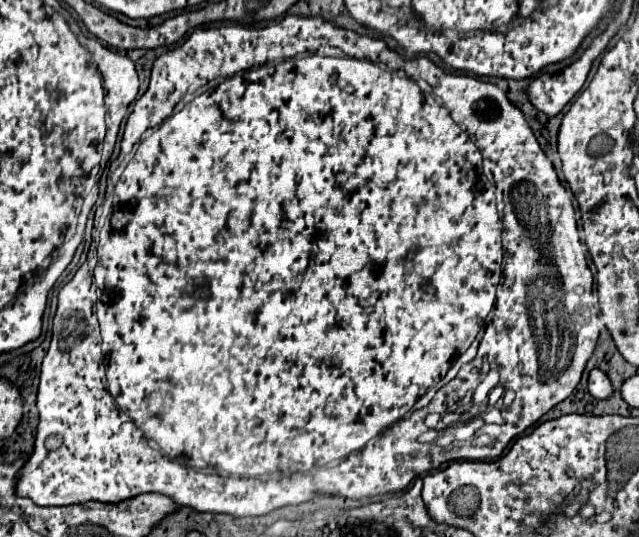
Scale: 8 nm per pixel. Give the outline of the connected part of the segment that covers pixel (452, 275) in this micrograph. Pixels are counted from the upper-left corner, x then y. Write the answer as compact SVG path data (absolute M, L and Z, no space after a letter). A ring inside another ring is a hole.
M286 16L280 22L270 24L266 28L246 28L246 26L238 26L238 24L220 26L220 28L196 28L196 32L192 32L182 46L178 46L178 48L162 54L160 58L156 58L154 68L152 68L152 74L150 74L150 86L144 92L144 96L134 102L134 110L128 116L126 130L124 130L124 136L122 136L124 140L121 142L120 155L109 165L109 170L110 168L115 169L123 161L125 156L132 152L134 144L138 144L138 150L134 152L132 160L128 162L128 166L126 166L126 170L124 170L124 174L120 178L120 182L116 184L114 210L112 210L108 222L104 224L104 228L100 230L98 266L94 270L94 282L92 282L90 269L87 262L85 262L80 266L80 270L76 272L76 276L58 294L58 310L56 310L56 316L54 316L52 342L50 342L50 348L48 348L48 352L44 356L42 374L40 374L40 388L38 388L40 422L38 422L36 446L34 446L34 454L28 458L28 462L20 470L20 476L16 478L16 494L24 496L24 498L30 498L38 506L68 506L68 504L82 504L82 502L88 502L88 500L120 502L120 500L134 498L134 496L144 494L144 492L158 492L160 490L160 494L174 498L180 506L190 506L190 508L200 510L200 512L224 512L224 514L232 514L232 516L260 516L260 514L268 514L268 512L272 512L276 508L282 508L282 506L288 506L288 504L306 502L306 500L310 500L314 496L340 496L340 498L350 498L350 500L362 500L362 498L372 498L372 496L382 496L382 494L396 494L396 492L402 492L404 488L408 488L408 484L416 476L434 470L434 464L432 464L432 458L430 458L430 444L418 442L418 436L428 430L424 426L426 410L423 408L430 403L428 393L426 394L426 392L430 388L434 388L434 386L438 390L450 382L456 377L460 368L467 362L470 362L475 356L478 360L484 360L486 358L488 364L490 364L490 368L498 370L500 384L506 390L514 390L516 392L516 400L512 402L512 406L506 408L506 412L502 412L502 420L504 420L502 424L498 424L498 426L482 426L476 432L476 436L472 436L468 442L462 442L462 448L458 448L458 446L452 444L452 460L486 460L486 458L498 458L502 454L502 450L508 446L510 440L514 440L516 436L524 434L550 408L554 408L556 404L560 404L562 400L566 400L574 392L574 388L578 386L578 382L582 378L582 372L586 368L586 362L588 362L588 358L592 356L592 352L596 348L600 326L598 326L598 314L596 314L598 308L596 308L594 296L592 296L592 272L590 272L588 264L586 264L586 258L584 258L584 252L582 252L582 244L580 244L580 238L576 234L578 232L576 230L576 216L574 216L576 212L574 212L574 206L570 204L570 198L568 198L566 188L562 186L562 182L556 176L556 170L554 170L552 162L542 152L542 148L540 148L536 136L532 134L528 122L524 120L524 114L520 112L520 108L514 106L508 100L508 96L498 86L494 86L490 82L480 82L476 78L450 74L450 72L442 70L440 66L436 66L434 62L430 62L426 58L426 54L420 54L412 59L404 59L400 54L396 54L394 50L390 50L384 42L384 40L378 40L378 38L356 34L352 30L338 28L338 26L322 20L320 16L316 16L316 18ZM182 98L192 98L192 100L186 102L186 104L180 104ZM150 128L154 128L154 132L148 138L142 140L142 134L146 130L150 130ZM536 264L540 264L540 268L556 268L556 272L560 274L562 292L564 292L562 294L562 304L564 304L564 312L568 314L568 334L564 334L564 338L562 336L554 338L554 334L550 334L548 340L540 342L540 346L536 346L536 342L534 342L532 328L530 328L530 322L528 322L528 308L526 308L526 284L530 282L530 278L536 276ZM96 288L98 288L98 318L94 316ZM410 410L414 411L412 412L412 416L410 418L402 418L402 412L410 412ZM148 440L154 440L162 448L164 454L160 454L160 450L154 450ZM48 442L50 444L60 444L60 446L56 450L50 450L50 448L46 448ZM174 458L192 458L192 466L188 466L188 462L180 462L180 460L174 460ZM316 466L324 466L324 468L312 470Z

